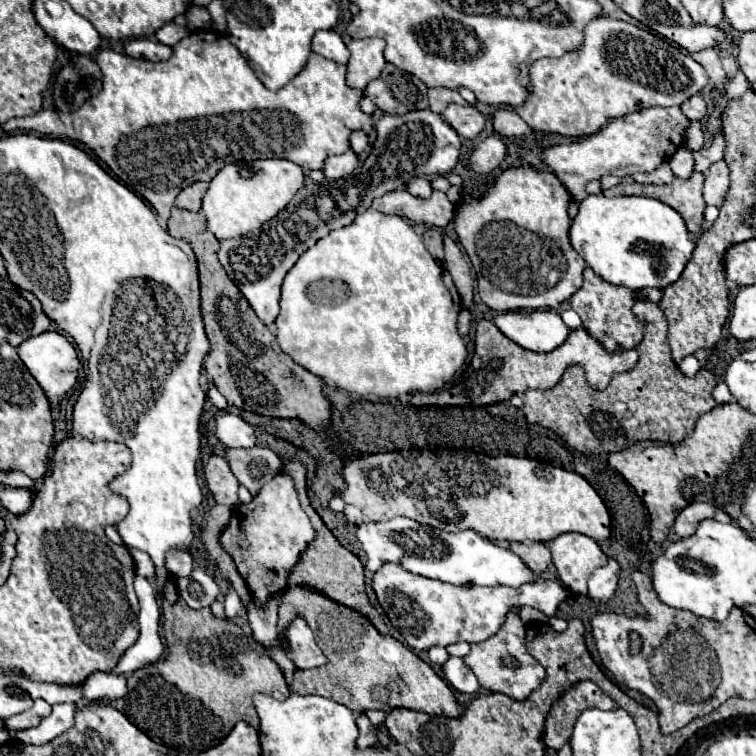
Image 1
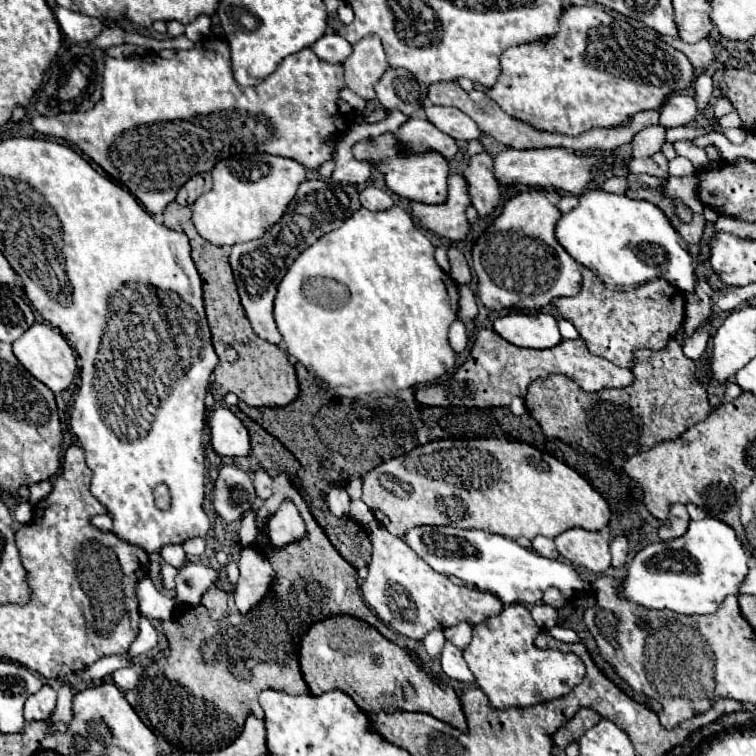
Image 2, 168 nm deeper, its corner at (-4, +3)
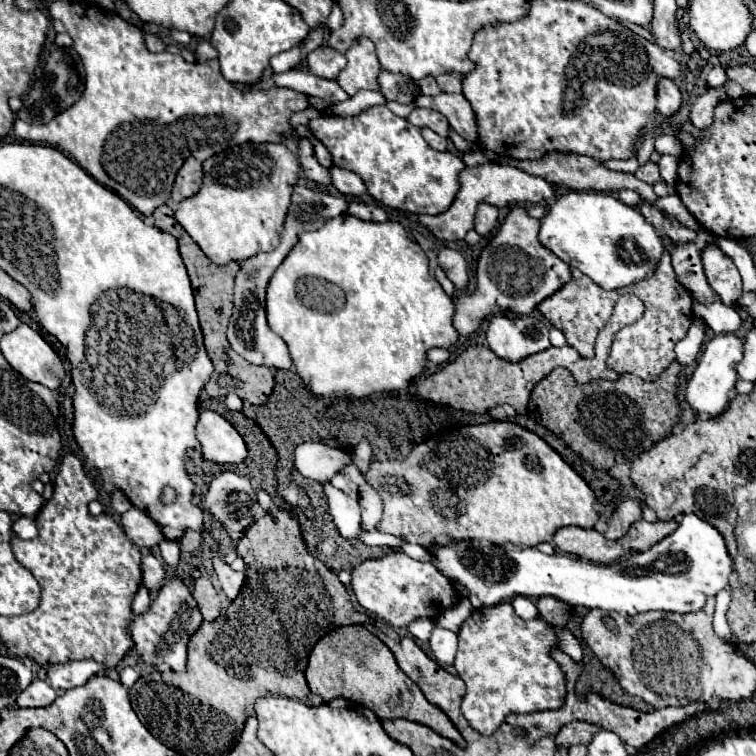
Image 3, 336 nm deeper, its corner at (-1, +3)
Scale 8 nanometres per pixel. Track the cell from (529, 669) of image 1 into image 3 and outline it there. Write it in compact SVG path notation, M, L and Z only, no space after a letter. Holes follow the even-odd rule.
M499 603L493 607L475 609L471 619L463 623L459 631L459 649L455 655L455 671L467 685L467 693L461 703L461 711L465 719L483 735L491 735L509 713L533 713L545 709L559 709L567 695L565 673L557 665L557 661L549 655L549 647L555 645L553 627L543 623L541 619L525 621L521 619L511 603Z

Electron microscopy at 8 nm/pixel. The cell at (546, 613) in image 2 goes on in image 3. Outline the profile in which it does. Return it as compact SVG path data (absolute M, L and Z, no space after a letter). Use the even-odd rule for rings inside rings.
M515 597L511 601L511 605L521 619L537 619L539 617L539 609L537 609L535 601L531 601L529 597Z

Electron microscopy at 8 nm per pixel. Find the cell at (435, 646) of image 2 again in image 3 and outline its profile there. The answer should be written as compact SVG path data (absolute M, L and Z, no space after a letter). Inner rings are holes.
M417 619L417 621L415 621L415 623L411 623L411 627L407 627L407 629L411 631L411 635L413 635L415 639L419 639L419 641L427 643L427 641L429 641L429 637L431 637L433 627L435 627L435 625L433 625L429 619Z

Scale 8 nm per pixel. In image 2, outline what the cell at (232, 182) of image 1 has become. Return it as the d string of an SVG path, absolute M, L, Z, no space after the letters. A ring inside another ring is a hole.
M252 153L222 159L212 169L214 185L192 205L196 231L216 247L260 239L284 215L298 185L306 179L306 169L288 157Z

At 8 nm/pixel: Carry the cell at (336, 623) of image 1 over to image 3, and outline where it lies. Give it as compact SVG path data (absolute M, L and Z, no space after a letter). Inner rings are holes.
M343 625L333 629L325 637L321 637L309 655L305 677L307 677L309 689L315 695L321 695L323 701L331 701L343 695L345 699L351 699L353 703L359 703L371 709L379 719L401 717L401 719L417 721L431 727L439 735L455 741L459 747L465 747L465 739L451 723L451 719L439 707L435 707L425 699L419 685L413 683L399 669L387 645L363 625Z

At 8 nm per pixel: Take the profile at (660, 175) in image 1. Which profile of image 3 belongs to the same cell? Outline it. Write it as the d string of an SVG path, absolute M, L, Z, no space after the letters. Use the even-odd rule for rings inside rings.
M647 161L645 165L641 165L641 167L637 169L635 177L641 179L641 181L645 181L645 183L651 183L651 185L661 179L661 177L659 177L659 167L657 167L657 163L653 163L653 161Z

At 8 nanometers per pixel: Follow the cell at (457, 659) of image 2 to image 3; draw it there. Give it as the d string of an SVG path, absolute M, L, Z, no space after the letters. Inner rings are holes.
M435 627L435 631L431 633L431 639L429 639L429 647L431 647L437 663L441 663L443 667L451 667L453 659L455 659L455 651L457 651L457 635Z

